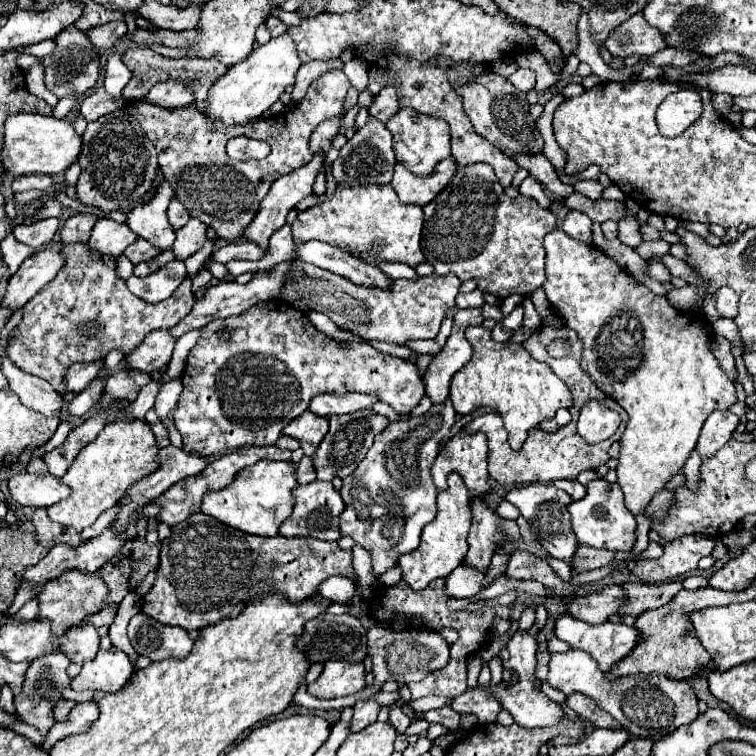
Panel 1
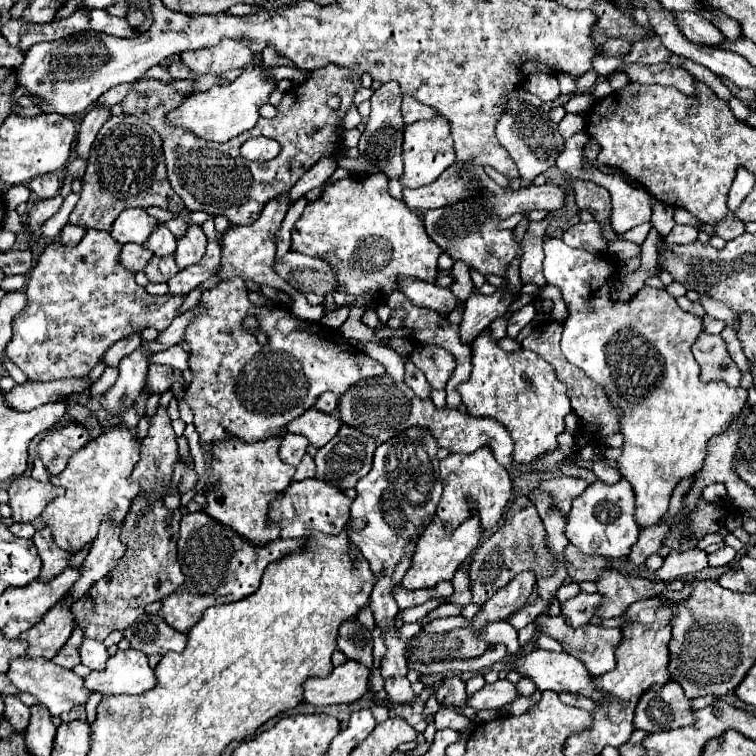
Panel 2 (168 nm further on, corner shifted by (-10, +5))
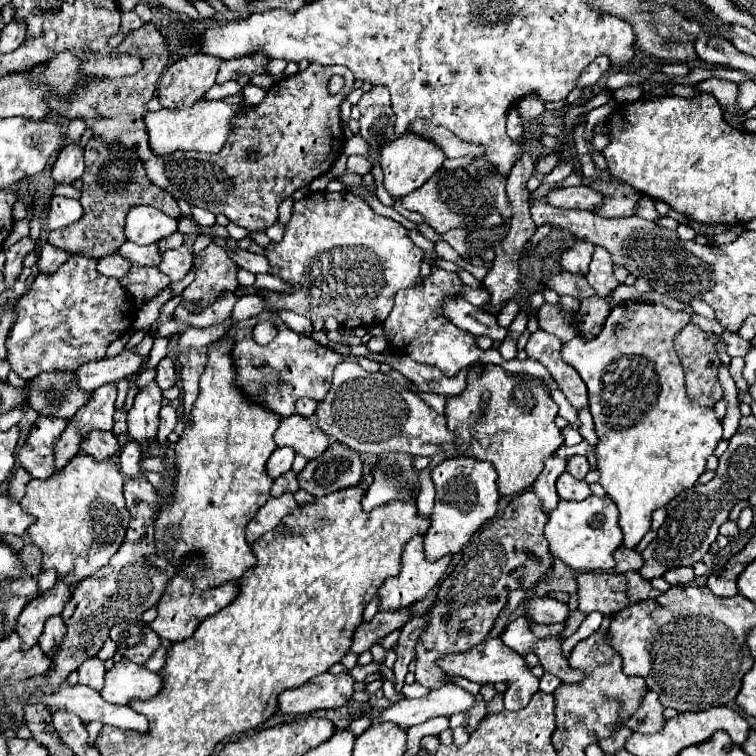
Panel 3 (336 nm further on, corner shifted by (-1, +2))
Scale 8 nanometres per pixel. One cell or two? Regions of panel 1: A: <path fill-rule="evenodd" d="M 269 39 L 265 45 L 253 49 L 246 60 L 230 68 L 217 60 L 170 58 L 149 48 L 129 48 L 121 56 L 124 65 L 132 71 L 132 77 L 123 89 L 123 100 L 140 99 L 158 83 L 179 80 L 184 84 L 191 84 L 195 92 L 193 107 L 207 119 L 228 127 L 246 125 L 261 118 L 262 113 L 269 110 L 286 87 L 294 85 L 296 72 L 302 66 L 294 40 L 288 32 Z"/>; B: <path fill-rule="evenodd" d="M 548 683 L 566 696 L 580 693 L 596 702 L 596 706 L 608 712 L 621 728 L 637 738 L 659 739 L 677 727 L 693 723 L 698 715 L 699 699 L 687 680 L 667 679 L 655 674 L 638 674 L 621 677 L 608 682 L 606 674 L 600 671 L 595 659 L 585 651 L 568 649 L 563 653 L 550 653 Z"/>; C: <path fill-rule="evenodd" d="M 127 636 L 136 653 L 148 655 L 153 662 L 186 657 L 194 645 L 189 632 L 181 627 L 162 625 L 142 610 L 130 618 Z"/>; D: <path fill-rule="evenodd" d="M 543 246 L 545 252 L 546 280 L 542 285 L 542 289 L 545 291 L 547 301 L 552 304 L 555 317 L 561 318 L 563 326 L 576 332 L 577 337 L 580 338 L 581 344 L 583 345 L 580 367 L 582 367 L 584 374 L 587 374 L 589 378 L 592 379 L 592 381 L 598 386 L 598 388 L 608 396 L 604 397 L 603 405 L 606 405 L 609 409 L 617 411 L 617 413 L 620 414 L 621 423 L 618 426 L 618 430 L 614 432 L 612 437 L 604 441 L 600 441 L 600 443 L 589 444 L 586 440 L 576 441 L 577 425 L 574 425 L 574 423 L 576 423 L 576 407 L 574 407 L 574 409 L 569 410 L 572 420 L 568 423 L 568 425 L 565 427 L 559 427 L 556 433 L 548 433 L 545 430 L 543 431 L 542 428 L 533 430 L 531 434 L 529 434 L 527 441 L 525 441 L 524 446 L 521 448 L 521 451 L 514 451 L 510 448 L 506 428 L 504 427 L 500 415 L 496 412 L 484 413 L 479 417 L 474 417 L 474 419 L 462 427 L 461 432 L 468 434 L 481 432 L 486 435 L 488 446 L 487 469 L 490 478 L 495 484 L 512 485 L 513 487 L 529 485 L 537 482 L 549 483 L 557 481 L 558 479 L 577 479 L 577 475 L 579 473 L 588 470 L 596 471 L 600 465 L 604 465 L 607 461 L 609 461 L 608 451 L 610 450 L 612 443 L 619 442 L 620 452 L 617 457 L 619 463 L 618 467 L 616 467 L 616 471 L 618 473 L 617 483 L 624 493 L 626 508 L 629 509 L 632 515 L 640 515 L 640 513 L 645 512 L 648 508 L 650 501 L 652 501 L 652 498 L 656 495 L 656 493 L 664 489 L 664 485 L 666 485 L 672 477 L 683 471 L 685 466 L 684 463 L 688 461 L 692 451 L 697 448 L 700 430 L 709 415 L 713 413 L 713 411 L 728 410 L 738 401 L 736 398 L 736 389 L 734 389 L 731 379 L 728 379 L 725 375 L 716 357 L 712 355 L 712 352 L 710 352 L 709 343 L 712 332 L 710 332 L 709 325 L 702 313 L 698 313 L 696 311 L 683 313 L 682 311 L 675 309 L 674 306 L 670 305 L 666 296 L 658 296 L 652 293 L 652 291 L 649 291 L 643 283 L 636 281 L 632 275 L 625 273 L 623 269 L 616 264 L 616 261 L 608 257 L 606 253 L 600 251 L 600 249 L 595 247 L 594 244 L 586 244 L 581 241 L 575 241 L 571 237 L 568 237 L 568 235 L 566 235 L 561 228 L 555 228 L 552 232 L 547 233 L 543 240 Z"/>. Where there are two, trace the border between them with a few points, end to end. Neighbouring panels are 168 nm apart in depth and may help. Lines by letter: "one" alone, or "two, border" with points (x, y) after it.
A: two, border (227, 68), (208, 88), (204, 99), (206, 104), (202, 113)
B: one
C: one
D: two, border (608, 397), (625, 412), (628, 418), (623, 432), (618, 439), (619, 441)

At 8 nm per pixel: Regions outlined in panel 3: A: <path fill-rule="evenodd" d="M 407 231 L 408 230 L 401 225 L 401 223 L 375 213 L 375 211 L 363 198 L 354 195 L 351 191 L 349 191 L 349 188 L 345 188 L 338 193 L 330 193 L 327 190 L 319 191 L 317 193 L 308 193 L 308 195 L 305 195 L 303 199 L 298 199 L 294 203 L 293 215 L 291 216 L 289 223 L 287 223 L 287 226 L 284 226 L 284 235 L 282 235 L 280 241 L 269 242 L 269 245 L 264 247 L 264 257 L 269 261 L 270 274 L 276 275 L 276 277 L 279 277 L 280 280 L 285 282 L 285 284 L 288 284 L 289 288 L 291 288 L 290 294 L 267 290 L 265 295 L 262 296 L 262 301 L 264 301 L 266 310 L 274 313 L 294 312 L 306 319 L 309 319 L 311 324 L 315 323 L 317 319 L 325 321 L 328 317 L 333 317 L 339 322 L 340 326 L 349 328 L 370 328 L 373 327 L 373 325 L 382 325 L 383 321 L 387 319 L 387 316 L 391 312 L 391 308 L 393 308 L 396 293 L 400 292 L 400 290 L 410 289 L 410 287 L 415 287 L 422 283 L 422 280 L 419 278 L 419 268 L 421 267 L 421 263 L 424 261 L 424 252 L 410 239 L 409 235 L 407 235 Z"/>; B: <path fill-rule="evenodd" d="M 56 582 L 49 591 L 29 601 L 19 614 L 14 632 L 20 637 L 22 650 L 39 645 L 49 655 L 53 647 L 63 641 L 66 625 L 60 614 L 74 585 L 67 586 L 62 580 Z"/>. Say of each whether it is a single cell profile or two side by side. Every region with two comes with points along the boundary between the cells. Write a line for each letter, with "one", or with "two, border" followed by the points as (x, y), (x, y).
A: one
B: two, border (59, 614), (49, 616), (44, 621), (38, 644)

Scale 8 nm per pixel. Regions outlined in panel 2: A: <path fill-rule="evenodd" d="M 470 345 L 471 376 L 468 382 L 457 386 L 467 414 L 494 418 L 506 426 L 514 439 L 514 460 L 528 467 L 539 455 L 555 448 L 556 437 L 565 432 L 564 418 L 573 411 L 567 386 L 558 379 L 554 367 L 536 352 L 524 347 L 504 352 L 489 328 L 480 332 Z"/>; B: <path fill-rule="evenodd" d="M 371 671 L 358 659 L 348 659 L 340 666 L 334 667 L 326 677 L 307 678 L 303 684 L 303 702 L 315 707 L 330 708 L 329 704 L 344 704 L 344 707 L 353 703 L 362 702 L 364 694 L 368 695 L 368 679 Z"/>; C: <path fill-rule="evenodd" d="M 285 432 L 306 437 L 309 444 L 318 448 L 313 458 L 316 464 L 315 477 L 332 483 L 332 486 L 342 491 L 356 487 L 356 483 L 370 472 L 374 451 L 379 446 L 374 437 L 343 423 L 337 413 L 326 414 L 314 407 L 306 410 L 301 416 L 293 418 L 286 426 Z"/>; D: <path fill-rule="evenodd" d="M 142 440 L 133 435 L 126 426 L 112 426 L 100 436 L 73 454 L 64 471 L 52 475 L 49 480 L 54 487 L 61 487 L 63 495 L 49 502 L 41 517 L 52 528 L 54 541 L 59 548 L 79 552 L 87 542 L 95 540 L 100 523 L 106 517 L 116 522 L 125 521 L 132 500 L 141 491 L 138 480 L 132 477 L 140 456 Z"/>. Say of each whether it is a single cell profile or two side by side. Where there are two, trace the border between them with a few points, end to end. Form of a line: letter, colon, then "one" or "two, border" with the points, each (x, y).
A: one
B: one
C: two, border (343, 423), (337, 432), (318, 449)
D: one

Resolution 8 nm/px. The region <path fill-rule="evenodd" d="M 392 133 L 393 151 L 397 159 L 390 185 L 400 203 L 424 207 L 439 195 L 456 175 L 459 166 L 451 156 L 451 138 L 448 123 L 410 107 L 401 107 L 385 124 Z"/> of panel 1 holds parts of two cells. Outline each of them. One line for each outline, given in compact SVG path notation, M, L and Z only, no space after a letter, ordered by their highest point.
M401 107L385 125L392 133L393 151L397 162L413 175L420 177L431 175L436 165L439 165L443 159L451 157L450 131L444 119L418 113L410 107Z
M451 156L436 165L431 175L420 177L413 175L400 162L397 162L390 185L403 205L424 207L448 186L458 168Z

